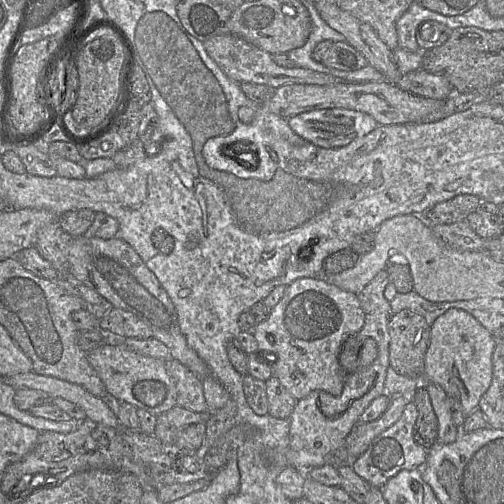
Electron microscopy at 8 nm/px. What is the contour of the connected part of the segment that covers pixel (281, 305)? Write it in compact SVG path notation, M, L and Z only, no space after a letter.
M304 277L286 287L279 303L271 309L266 320L256 325L253 335L258 344L257 353L262 360L270 364L272 376L276 377L296 400L300 400L315 390L331 395L342 392L347 373L341 366L341 348L343 342L358 333L363 326L364 312L357 294L341 290L323 277Z

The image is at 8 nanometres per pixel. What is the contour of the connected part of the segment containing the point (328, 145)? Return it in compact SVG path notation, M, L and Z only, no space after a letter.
M345 108L311 110L287 122L299 137L326 149L345 147L378 126L369 114Z

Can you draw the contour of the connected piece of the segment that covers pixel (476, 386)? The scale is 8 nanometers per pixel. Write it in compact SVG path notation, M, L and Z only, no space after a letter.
M450 308L430 326L430 340L425 355L423 377L456 400L464 416L478 408L481 396L492 379L492 355L496 344L494 334L468 312Z

